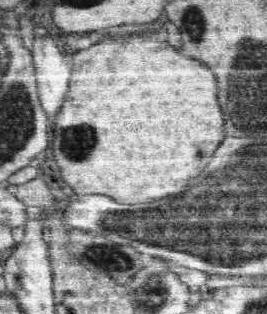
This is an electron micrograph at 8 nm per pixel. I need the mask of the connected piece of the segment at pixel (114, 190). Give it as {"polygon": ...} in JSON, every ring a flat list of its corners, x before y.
{"polygon":[[132,36,132,38,106,38,88,50,80,50,74,56,74,68,72,68,72,80,70,80,70,90,64,100,64,108,60,110,60,116,56,118,56,128,54,128,54,142,51,147,54,150,56,164,59,172,66,182,66,186,72,186,76,192,75,196,88,194,106,194,122,204,138,204,138,202,150,202,158,200,176,192,182,192,188,186,188,180,198,176,204,166,208,166,212,154,216,152,216,146,222,142,224,136,224,118,222,110,218,104,218,86,216,78,210,68,204,64,186,58,180,54,176,48,172,48,166,40,156,40,156,38,144,38,142,36]]}

